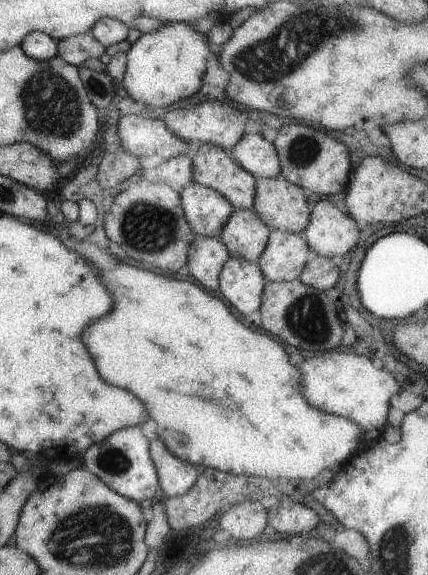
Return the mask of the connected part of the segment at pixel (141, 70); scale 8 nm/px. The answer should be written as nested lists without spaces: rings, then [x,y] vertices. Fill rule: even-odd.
[[[165,23],[152,33],[141,33],[141,36],[126,51],[125,72],[119,80],[128,96],[142,108],[152,106],[163,108],[197,92],[201,86],[202,74],[205,72],[206,58],[209,58],[212,46],[206,42],[205,35],[198,33],[189,23]]]

